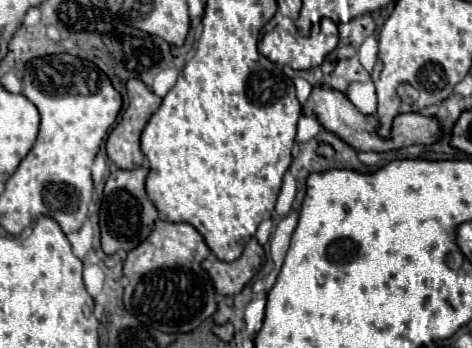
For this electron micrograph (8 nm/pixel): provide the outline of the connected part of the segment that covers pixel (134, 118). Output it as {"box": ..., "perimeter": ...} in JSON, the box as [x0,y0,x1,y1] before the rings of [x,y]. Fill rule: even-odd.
{"box":[106,79,162,169],"perimeter":[[[130,79],[126,83],[126,89],[130,105],[106,139],[106,153],[118,169],[138,169],[144,165],[144,155],[140,151],[140,133],[152,113],[160,107],[162,99],[154,95],[140,79]]]}

